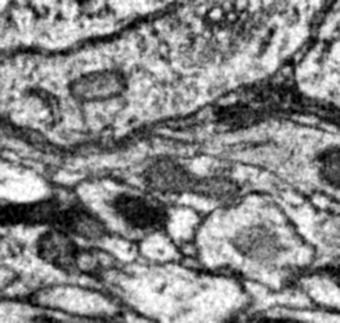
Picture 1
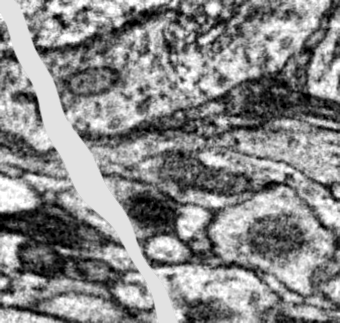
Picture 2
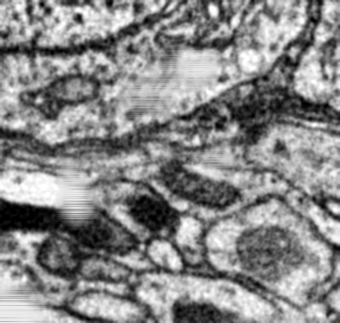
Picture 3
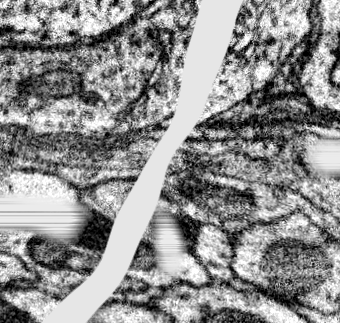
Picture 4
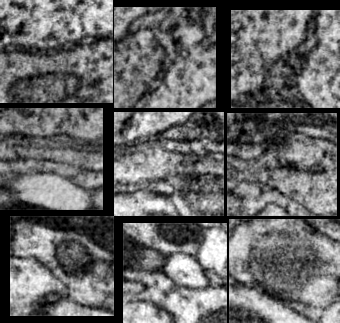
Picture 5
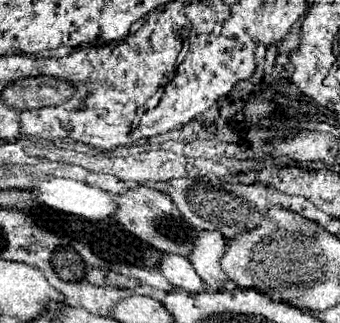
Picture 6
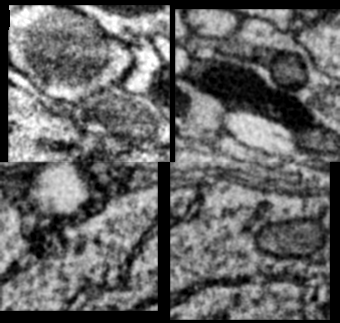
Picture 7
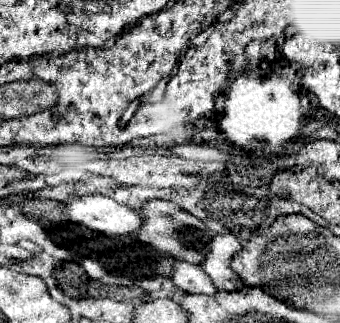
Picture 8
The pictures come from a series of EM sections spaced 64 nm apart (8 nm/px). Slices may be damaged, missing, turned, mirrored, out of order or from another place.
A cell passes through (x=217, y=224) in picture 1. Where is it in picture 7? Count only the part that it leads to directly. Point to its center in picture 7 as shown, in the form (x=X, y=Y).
(x=64, y=52)

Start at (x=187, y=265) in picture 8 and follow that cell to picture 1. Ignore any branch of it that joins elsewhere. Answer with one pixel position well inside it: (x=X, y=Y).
(x=157, y=248)

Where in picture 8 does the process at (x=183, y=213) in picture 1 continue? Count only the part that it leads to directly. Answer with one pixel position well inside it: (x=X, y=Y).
(x=217, y=264)

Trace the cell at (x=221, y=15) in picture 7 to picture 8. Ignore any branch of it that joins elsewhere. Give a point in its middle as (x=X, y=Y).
(x=155, y=316)

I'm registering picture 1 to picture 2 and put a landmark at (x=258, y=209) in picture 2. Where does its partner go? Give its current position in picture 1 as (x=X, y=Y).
(x=247, y=219)

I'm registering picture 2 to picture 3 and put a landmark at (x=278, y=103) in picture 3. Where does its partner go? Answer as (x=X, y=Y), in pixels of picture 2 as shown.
(x=291, y=101)

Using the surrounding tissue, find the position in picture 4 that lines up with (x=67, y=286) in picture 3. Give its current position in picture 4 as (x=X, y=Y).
(x=52, y=272)

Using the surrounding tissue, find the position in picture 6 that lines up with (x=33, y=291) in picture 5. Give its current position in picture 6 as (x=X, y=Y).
(x=26, y=292)

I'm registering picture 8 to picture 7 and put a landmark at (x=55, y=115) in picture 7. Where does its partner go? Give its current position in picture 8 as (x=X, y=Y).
(x=297, y=198)

